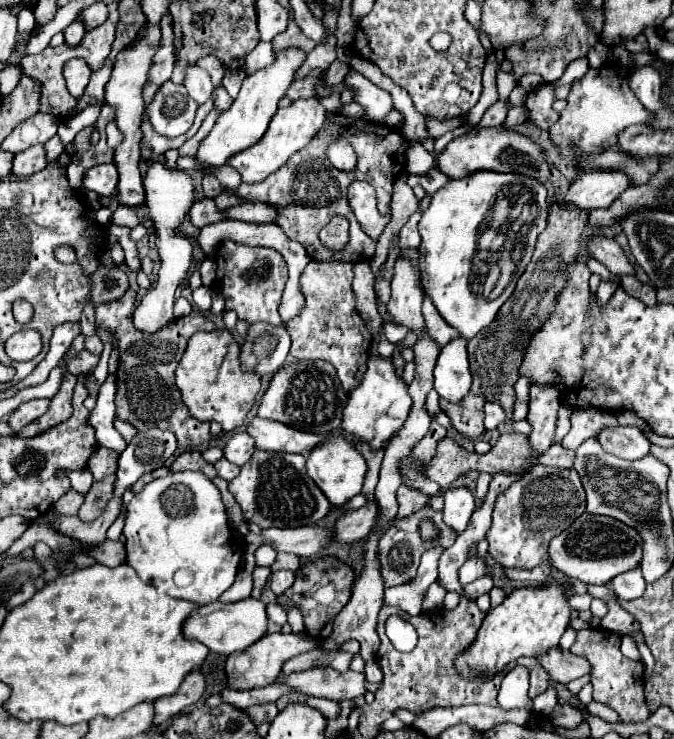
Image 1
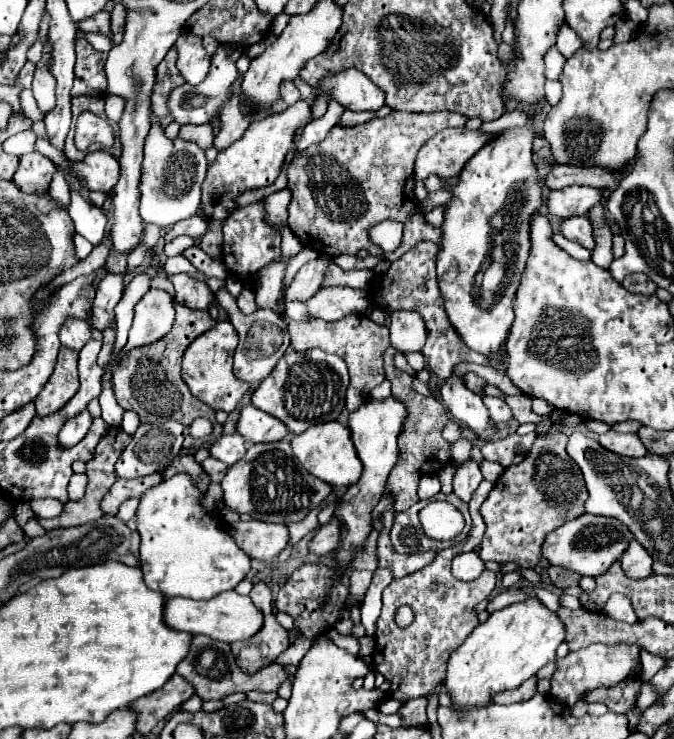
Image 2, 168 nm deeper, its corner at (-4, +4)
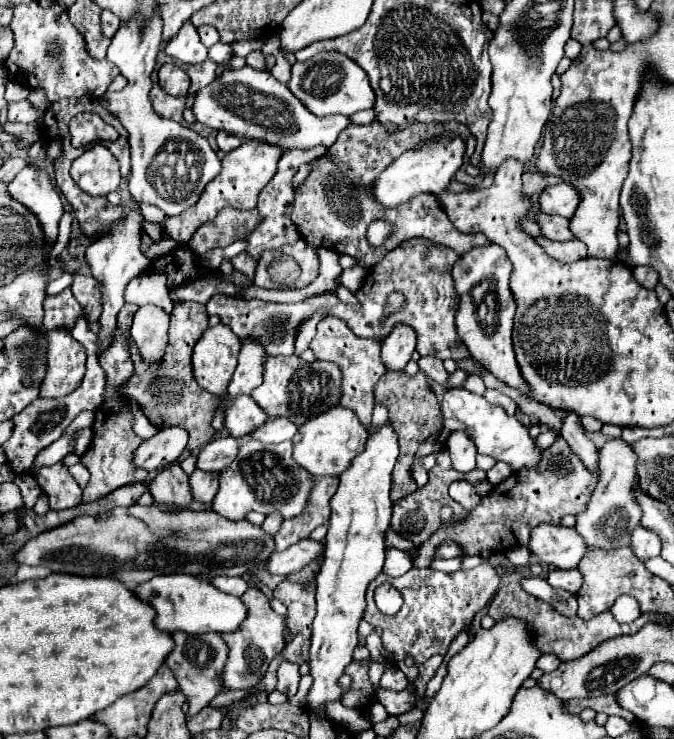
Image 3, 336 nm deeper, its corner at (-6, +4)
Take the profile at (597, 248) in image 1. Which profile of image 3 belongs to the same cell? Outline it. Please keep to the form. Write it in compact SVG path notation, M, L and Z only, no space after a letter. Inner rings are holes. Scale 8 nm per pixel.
M540 213L536 217L536 221L540 223L542 233L548 239L554 239L554 241L572 241L572 239L576 239L576 237L572 237L572 231L568 229L568 219L566 217L556 217L556 215Z

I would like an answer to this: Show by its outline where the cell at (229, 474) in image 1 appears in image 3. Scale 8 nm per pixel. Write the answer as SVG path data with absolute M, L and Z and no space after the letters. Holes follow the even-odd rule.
M196 469L190 475L190 485L196 501L210 503L218 491L218 475L216 473L204 473L202 469Z

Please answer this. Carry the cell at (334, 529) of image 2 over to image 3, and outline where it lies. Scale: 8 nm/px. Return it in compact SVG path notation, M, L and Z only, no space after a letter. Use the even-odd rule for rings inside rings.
M304 539L282 553L274 551L272 557L268 559L266 567L270 573L290 575L290 573L304 569L304 565L316 561L316 557L320 557L322 553L324 553L324 543L314 541L314 539Z

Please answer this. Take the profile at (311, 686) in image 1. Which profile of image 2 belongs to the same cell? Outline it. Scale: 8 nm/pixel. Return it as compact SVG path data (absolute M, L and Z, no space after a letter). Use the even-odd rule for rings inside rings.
M192 635L188 655L178 663L176 673L180 677L184 677L186 681L190 681L190 685L194 687L194 695L198 695L202 701L214 701L214 699L222 699L222 697L230 695L230 693L238 693L238 691L246 693L252 689L256 689L256 691L278 691L278 681L290 679L290 675L278 663L272 663L254 675L242 673L238 669L238 665L234 663L230 645L226 645L222 641L214 641L206 635Z

